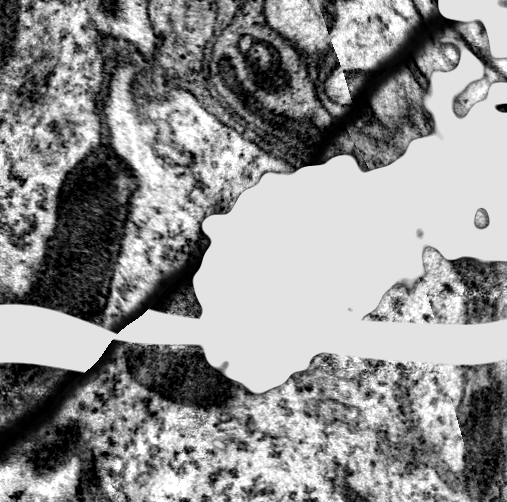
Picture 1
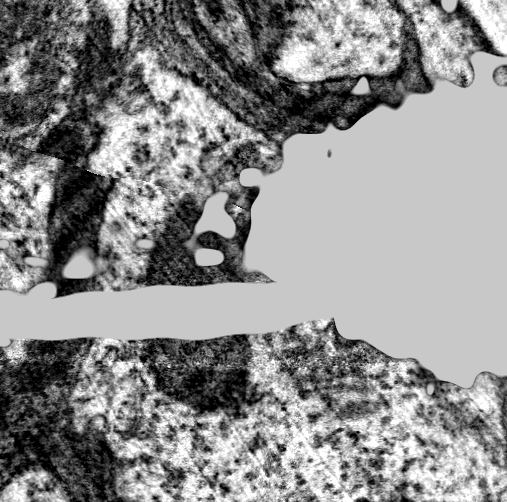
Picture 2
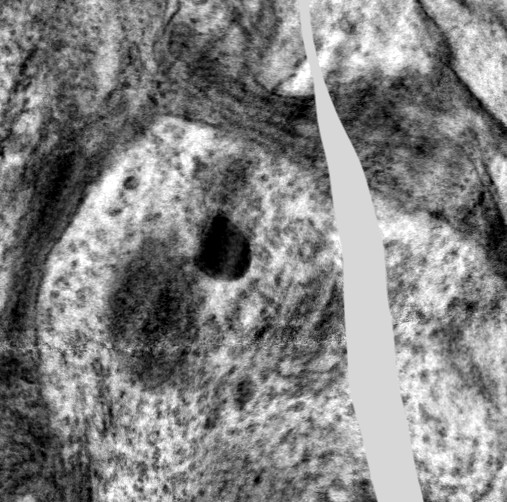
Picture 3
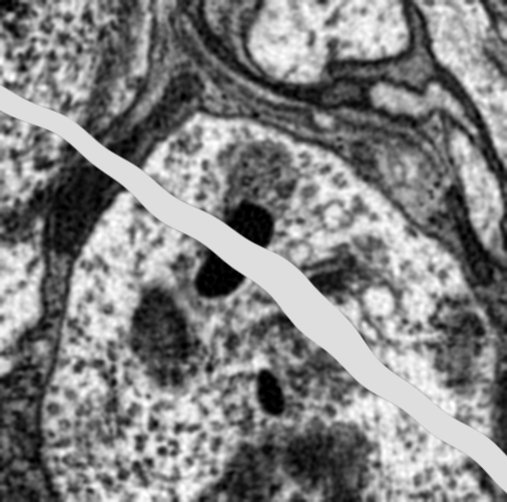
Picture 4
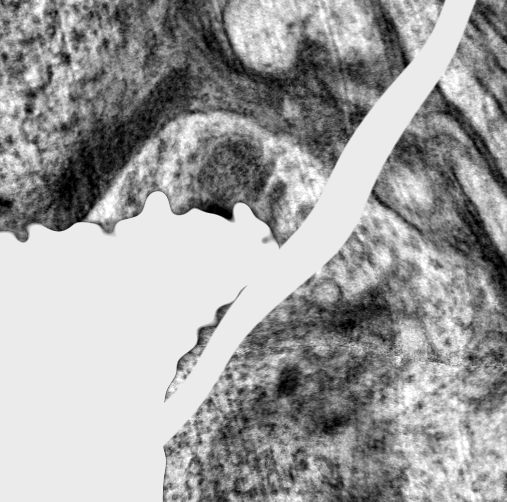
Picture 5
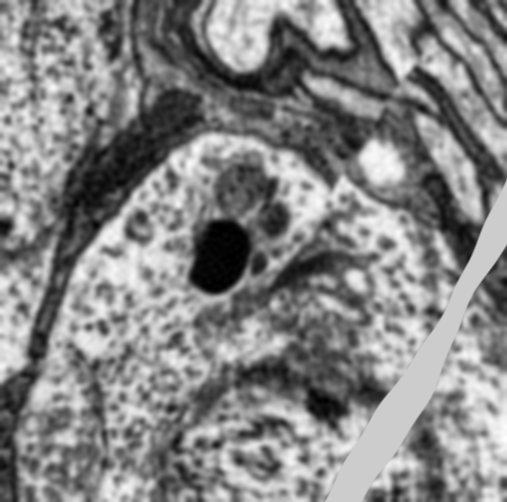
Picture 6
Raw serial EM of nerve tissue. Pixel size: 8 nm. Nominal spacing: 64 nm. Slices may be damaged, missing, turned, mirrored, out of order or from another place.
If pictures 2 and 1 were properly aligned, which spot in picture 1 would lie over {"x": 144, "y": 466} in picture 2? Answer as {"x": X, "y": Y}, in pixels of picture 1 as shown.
{"x": 116, "y": 466}

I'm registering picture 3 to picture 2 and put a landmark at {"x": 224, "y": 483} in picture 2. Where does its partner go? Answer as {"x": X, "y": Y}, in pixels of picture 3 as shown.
{"x": 175, "y": 473}

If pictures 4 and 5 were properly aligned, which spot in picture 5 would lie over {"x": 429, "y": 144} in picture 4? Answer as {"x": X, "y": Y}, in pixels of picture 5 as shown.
{"x": 437, "y": 171}

